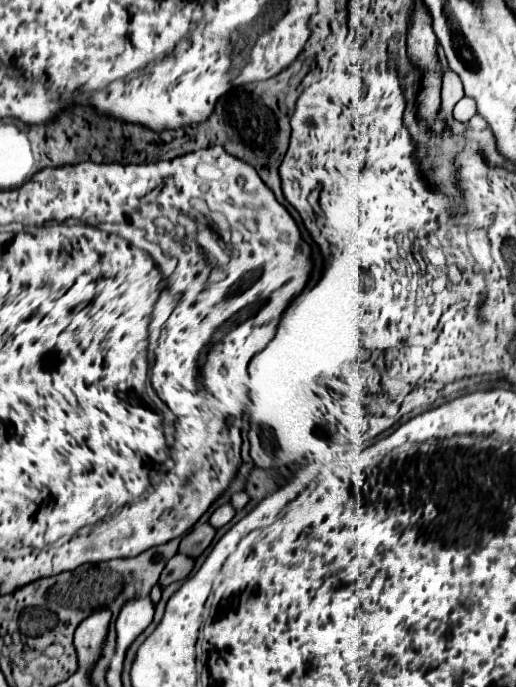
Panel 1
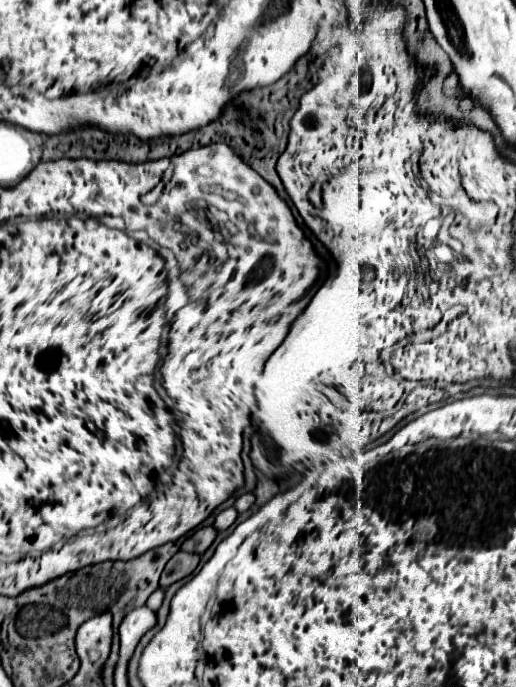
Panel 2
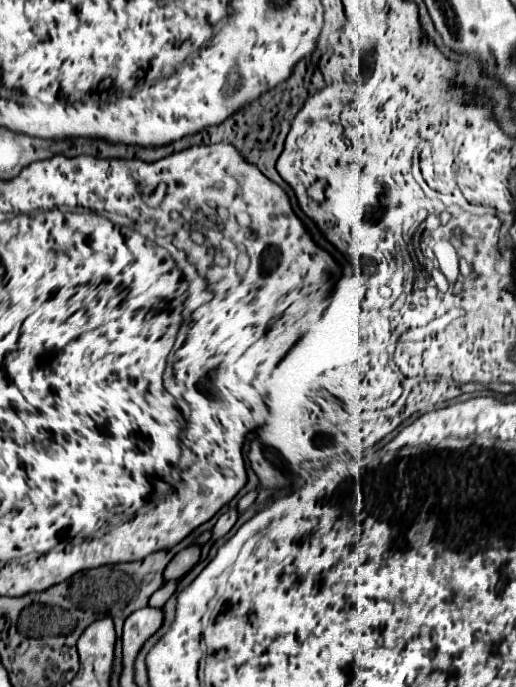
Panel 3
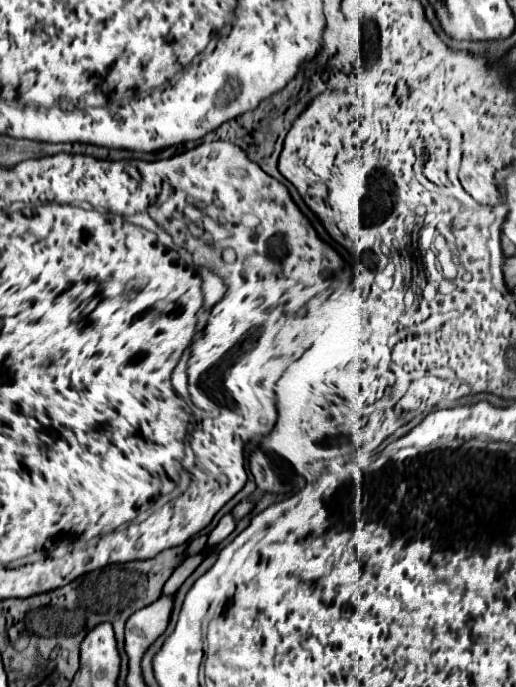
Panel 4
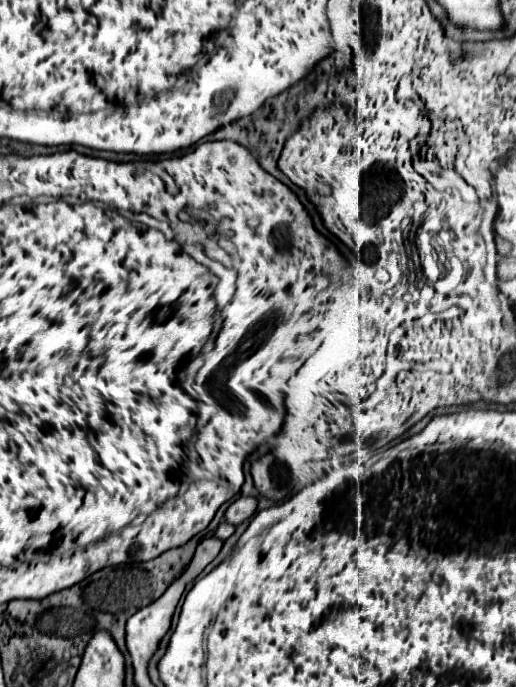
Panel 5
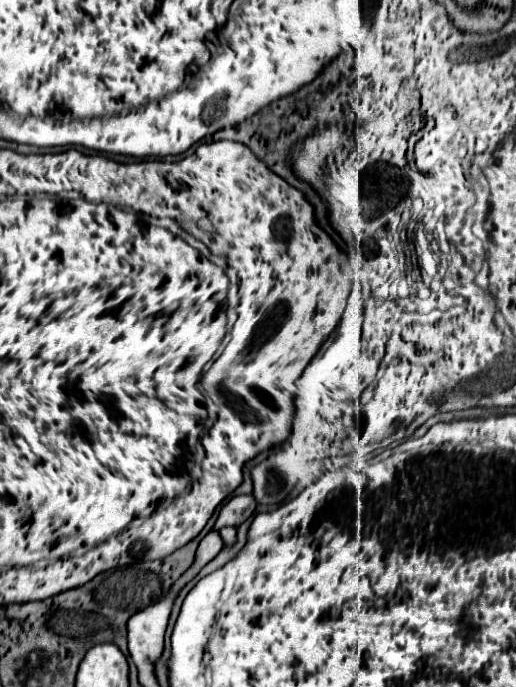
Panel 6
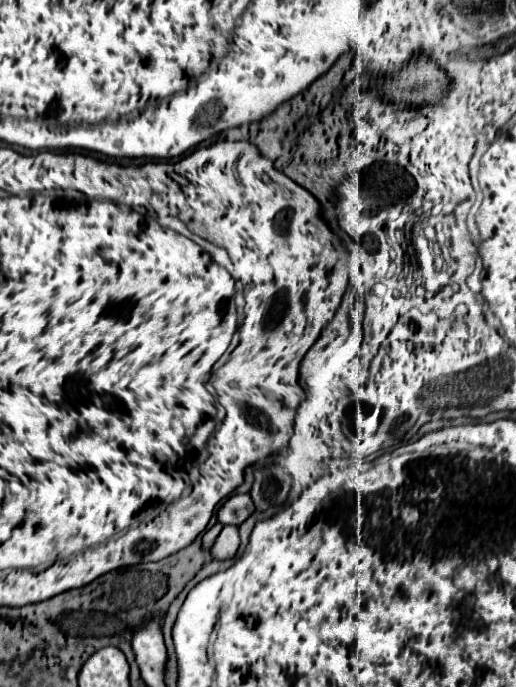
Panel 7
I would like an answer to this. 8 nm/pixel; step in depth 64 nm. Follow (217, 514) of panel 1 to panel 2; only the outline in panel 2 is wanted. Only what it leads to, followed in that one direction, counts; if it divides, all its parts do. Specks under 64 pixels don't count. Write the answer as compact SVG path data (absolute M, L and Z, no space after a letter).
M234 508L222 510L222 512L214 518L214 528L216 528L216 530L226 530L226 528L230 528L230 526L234 524L236 516L238 516L238 512L236 512Z

